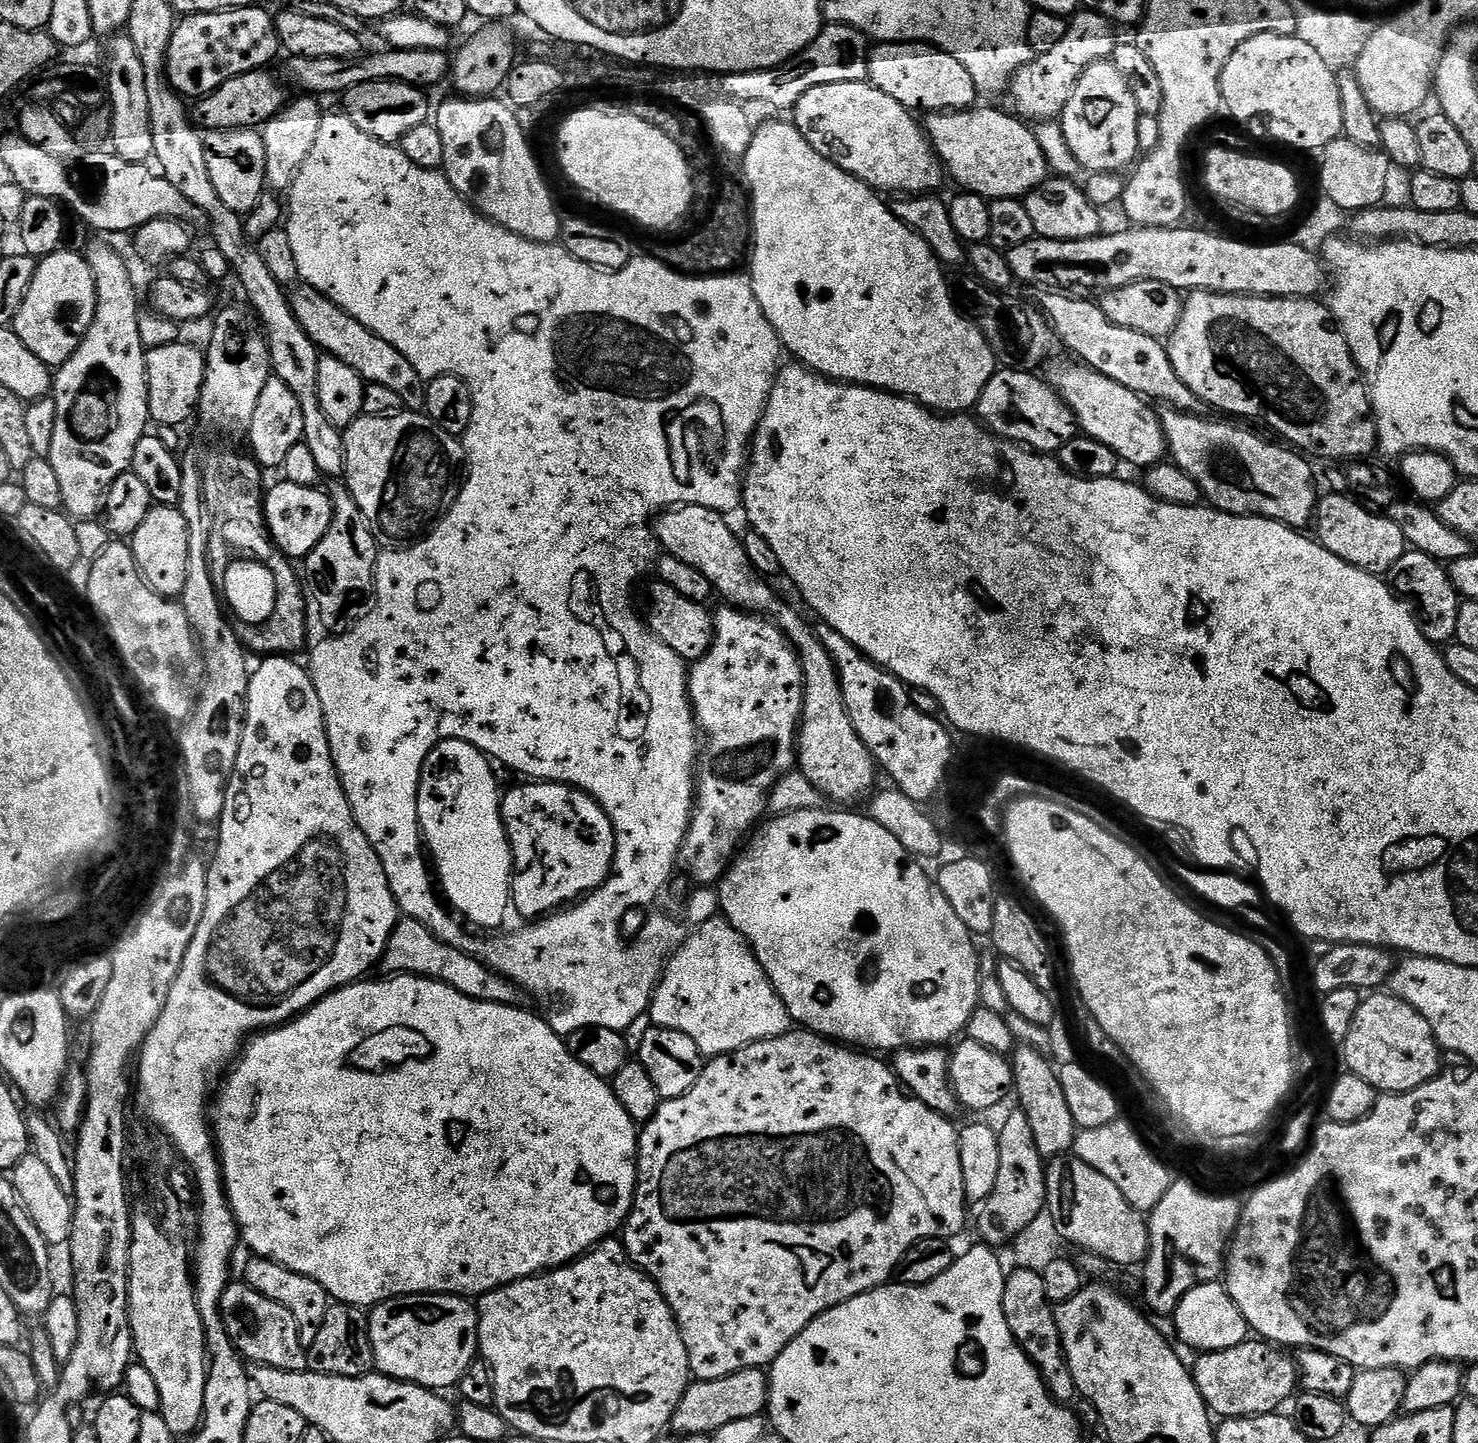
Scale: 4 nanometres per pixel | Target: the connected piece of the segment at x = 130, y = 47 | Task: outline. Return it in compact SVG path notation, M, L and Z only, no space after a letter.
M117 34L107 41L108 44L108 92L106 88L106 100L112 103L110 107L110 115L112 117L112 130L110 133L111 151L115 153L119 159L126 161L127 164L142 164L153 159L152 151L154 150L154 134L150 126L150 98L146 94L146 70L142 66L142 58L138 58L138 50L134 50L134 42L130 42L127 34Z

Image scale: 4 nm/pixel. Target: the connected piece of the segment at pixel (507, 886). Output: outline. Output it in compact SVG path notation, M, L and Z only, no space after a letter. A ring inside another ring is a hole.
M448 739L432 748L424 759L419 782L418 802L421 835L431 856L436 876L444 888L449 905L462 912L472 923L484 928L496 928L504 920L511 905L513 861L510 842L506 837L501 811L501 793L492 772L489 757L472 743Z

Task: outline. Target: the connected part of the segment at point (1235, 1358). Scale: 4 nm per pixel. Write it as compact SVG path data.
M1249 1338L1238 1346L1230 1346L1230 1350L1199 1353L1195 1357L1197 1360L1191 1361L1190 1371L1198 1386L1198 1394L1202 1394L1213 1417L1233 1420L1243 1416L1271 1416L1279 1413L1283 1409L1280 1407L1284 1403L1287 1405L1297 1395L1302 1380L1297 1361L1293 1357L1291 1360L1287 1354L1287 1351L1263 1338Z

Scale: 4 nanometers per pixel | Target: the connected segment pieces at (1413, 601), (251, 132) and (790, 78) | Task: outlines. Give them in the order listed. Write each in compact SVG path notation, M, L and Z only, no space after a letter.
M1406 550L1386 574L1388 589L1410 610L1418 630L1431 644L1444 646L1456 635L1458 606L1462 597L1452 585L1449 569L1441 561L1415 550Z
M254 128L214 129L203 133L206 150L206 167L210 170L210 182L218 190L218 198L230 206L230 210L246 214L258 206L258 198L266 190L266 146L263 135Z
M825 23L818 38L798 55L791 56L785 64L763 68L753 72L726 72L715 77L716 88L721 97L741 106L765 104L784 112L795 109L798 98L814 86L834 86L834 82L858 82L868 79L868 54L870 41L864 33L849 24Z

